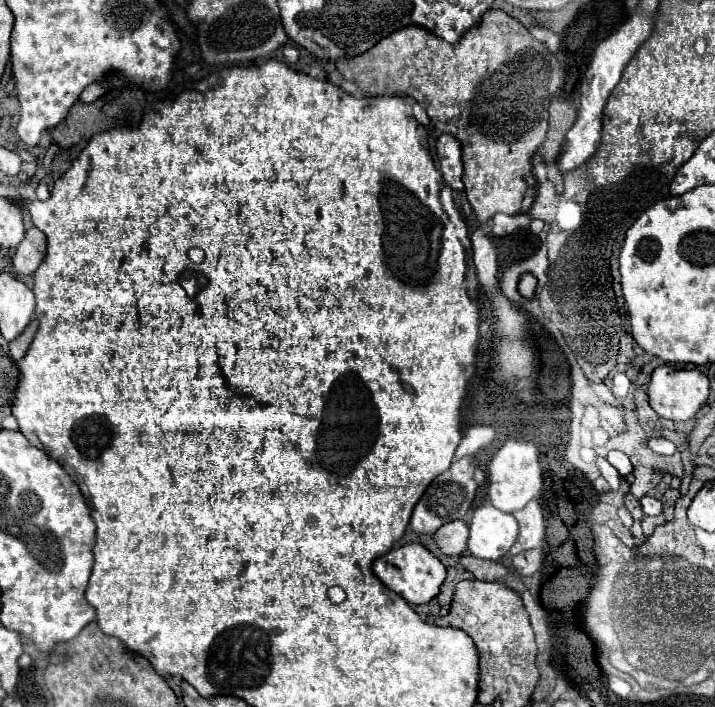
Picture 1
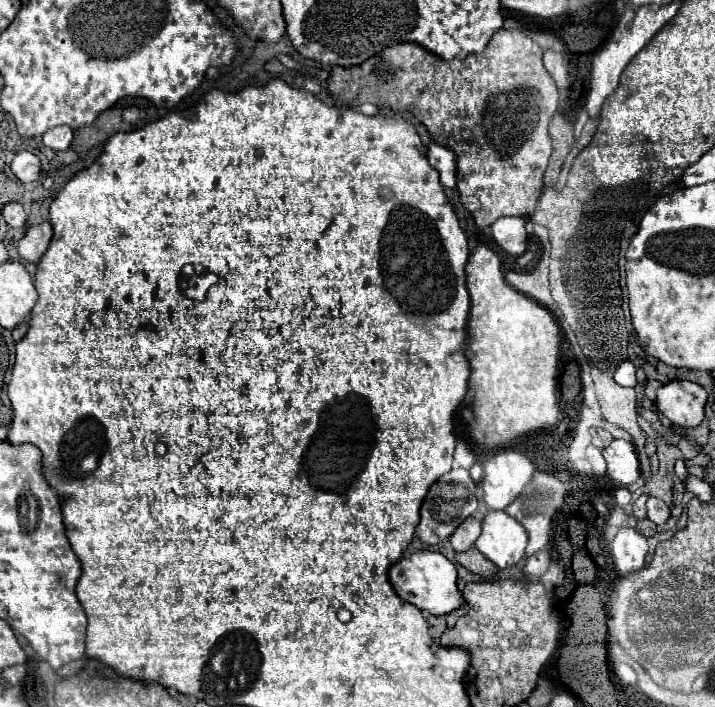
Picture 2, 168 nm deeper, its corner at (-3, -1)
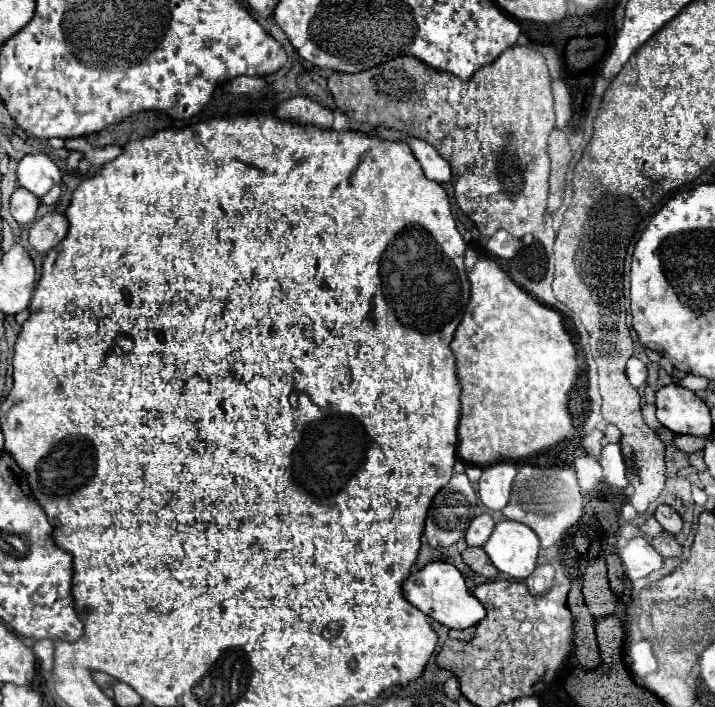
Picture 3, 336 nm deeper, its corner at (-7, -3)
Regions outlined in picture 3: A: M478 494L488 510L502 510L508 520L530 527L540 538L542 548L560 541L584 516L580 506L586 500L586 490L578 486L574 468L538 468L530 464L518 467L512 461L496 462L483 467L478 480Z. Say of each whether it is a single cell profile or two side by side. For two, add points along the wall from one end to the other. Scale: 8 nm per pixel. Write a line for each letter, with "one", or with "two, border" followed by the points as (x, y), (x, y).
A: two, border (519, 467), (511, 485), (508, 503), (502, 510)

